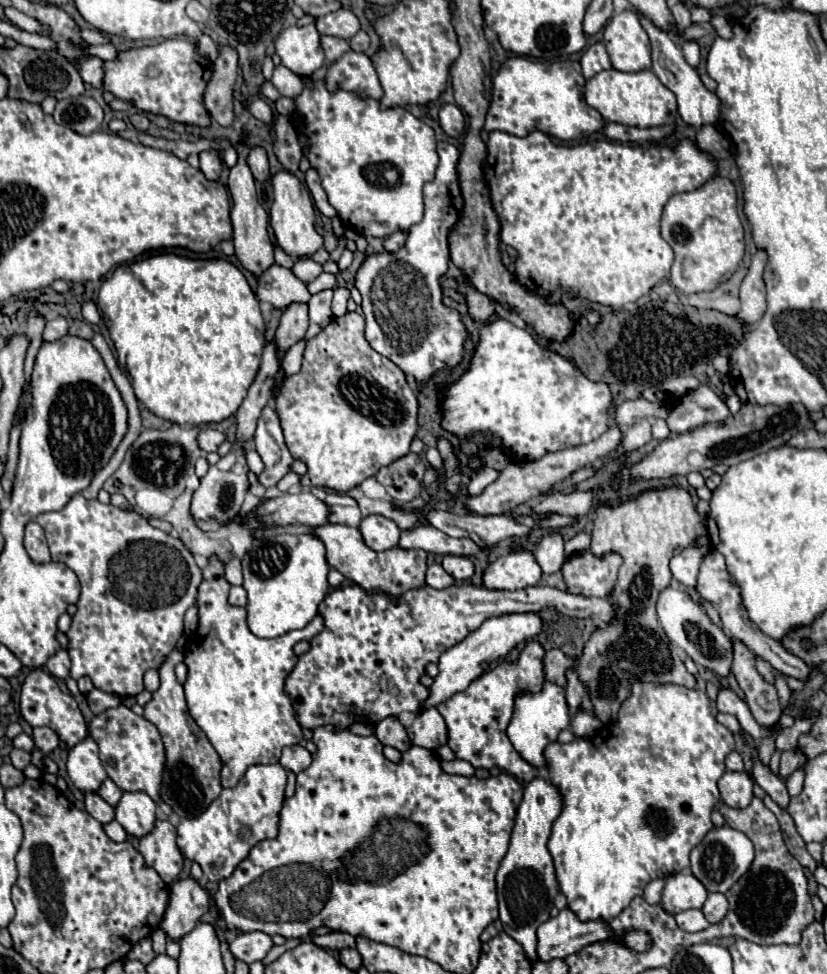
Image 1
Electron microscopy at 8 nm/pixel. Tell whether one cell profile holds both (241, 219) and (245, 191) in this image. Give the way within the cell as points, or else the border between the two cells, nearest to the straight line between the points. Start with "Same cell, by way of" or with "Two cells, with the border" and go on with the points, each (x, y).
Same cell, by way of (240, 206)

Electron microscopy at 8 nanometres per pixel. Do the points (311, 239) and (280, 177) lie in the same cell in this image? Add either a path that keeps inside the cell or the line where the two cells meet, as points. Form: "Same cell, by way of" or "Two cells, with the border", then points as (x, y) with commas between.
Same cell, by way of (305, 219), (279, 190)

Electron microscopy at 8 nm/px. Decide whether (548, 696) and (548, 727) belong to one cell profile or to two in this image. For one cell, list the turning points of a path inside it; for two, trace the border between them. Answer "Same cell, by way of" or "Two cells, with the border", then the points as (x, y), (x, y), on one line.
Same cell, by way of (542, 720)

